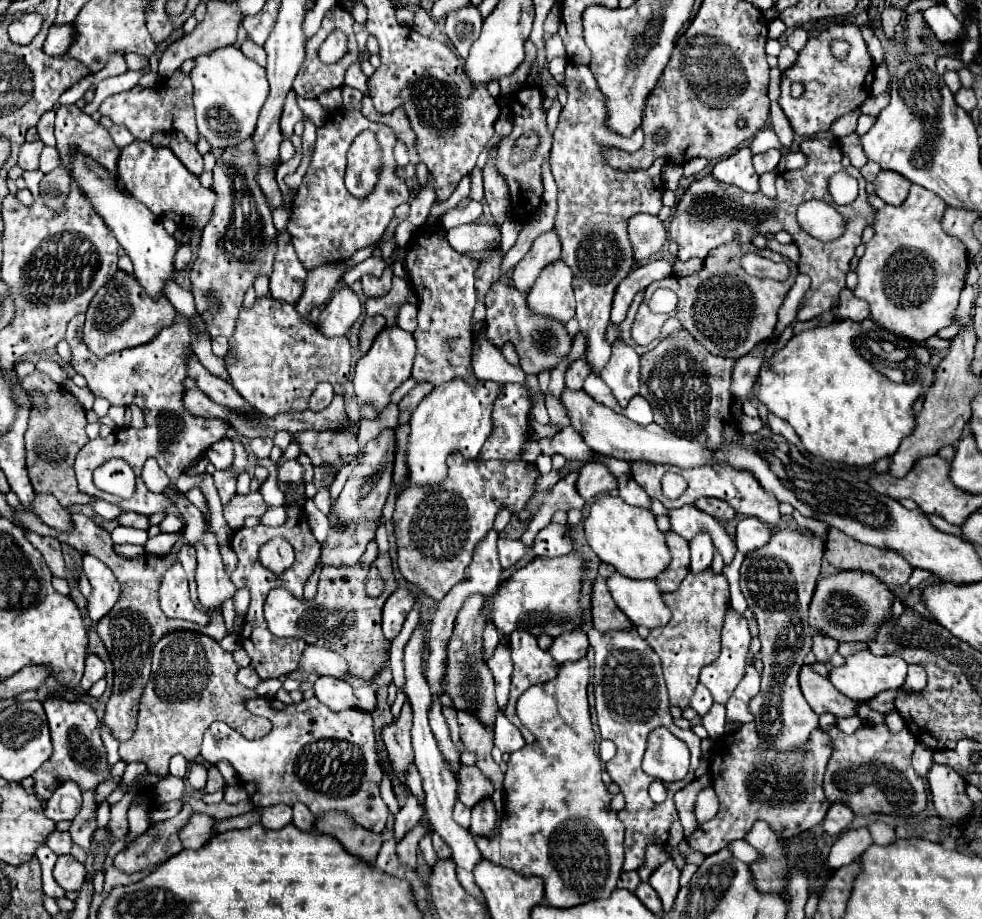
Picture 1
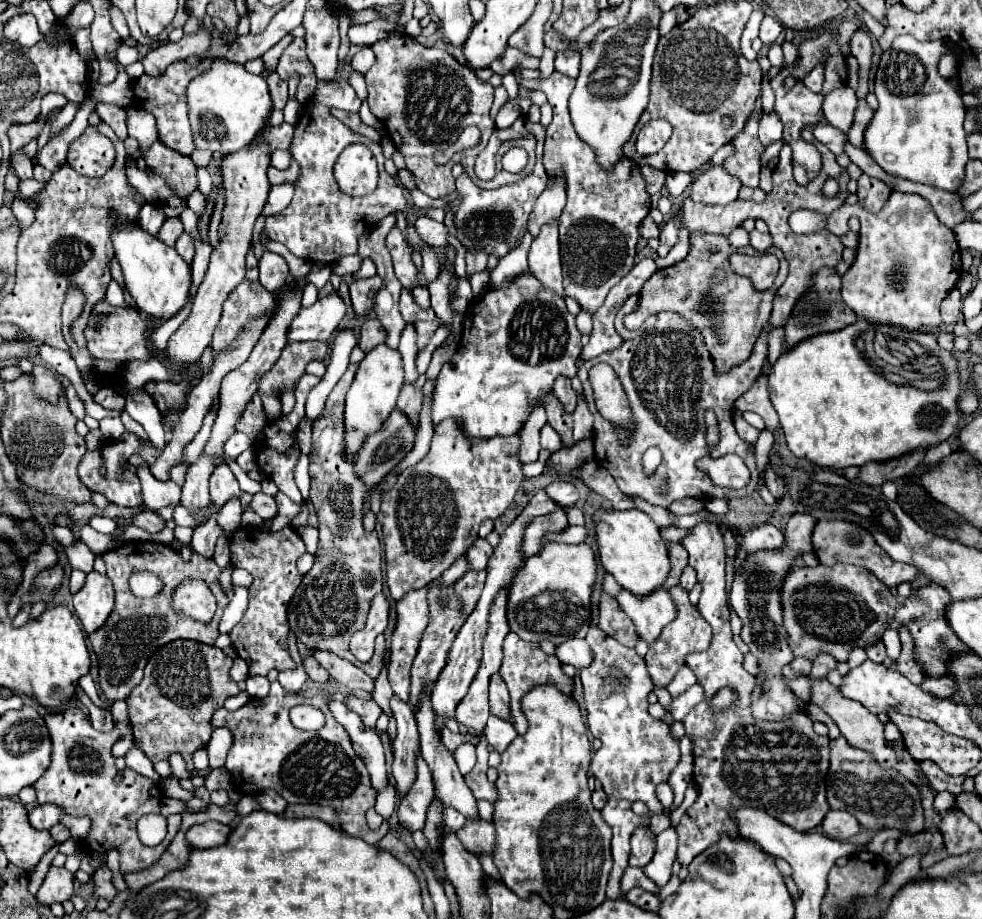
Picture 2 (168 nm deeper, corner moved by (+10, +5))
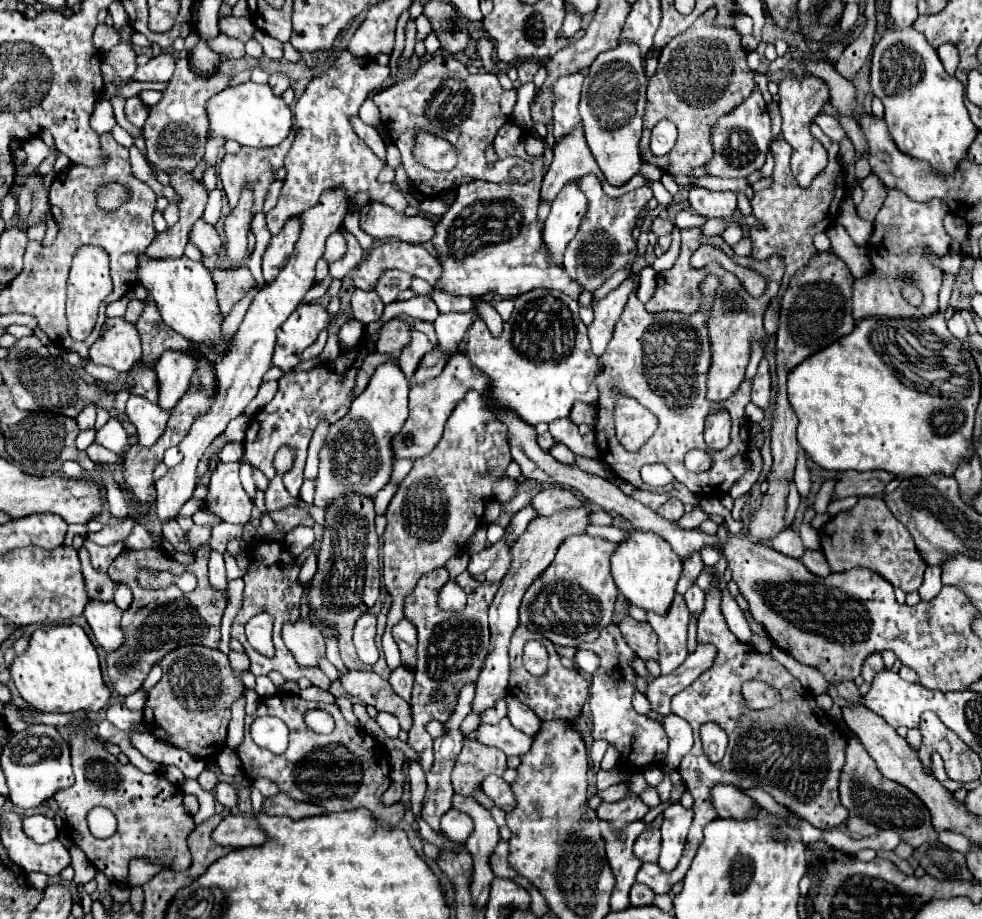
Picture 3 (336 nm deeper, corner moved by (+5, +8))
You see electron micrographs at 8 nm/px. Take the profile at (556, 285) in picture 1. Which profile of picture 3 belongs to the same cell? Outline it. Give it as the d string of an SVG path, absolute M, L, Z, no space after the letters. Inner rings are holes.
M578 181L564 185L562 193L552 201L552 211L544 223L544 243L554 263L562 263L568 241L576 235L584 215L588 211L586 195L580 191Z

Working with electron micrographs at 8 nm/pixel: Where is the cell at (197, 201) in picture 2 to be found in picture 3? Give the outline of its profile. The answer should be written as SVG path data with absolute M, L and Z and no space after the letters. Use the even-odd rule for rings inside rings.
M202 218L198 223L194 223L192 231L190 231L190 241L196 243L196 247L202 251L204 257L210 257L214 253L220 253L224 241L220 239L220 235L216 233L216 229L208 223L204 223Z

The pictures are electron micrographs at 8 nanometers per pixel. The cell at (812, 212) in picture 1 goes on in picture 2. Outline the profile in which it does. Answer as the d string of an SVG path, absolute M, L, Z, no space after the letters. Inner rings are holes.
M893 192L877 214L867 212L861 204L843 204L827 216L801 208L789 216L789 226L795 234L827 230L841 236L841 224L847 224L851 216L859 218L859 242L867 242L867 248L861 248L861 264L851 264L843 276L843 302L869 322L905 330L937 328L941 324L939 306L961 276L961 252L953 230L939 222L929 200L905 192Z

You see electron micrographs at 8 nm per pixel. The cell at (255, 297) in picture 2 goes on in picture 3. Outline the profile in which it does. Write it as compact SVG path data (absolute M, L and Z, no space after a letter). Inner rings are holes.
M246 265L234 267L234 269L224 269L224 267L214 267L212 269L214 283L218 287L218 303L222 313L230 313L234 303L250 291L252 285L252 273Z

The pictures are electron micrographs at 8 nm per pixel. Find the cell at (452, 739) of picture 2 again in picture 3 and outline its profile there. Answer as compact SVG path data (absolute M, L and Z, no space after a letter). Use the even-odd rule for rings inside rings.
M466 739L452 771L452 787L458 795L472 797L486 809L494 807L494 801L482 791L482 781L488 775L502 775L506 771L506 755L498 749L490 749L476 739Z

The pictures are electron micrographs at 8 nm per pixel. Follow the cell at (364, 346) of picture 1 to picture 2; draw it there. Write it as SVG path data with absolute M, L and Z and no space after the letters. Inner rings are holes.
M377 318L365 320L359 330L359 348L363 352L369 352L371 348L375 348L377 344L383 344L383 342L385 342L385 330L383 330L381 322Z

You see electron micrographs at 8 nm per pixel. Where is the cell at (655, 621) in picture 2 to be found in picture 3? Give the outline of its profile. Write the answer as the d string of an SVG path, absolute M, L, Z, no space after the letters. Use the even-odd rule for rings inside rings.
M676 593L674 605L666 617L658 617L648 613L648 621L658 635L658 651L660 651L660 669L662 675L672 673L686 659L686 633L690 623L690 611L686 609L684 597Z

